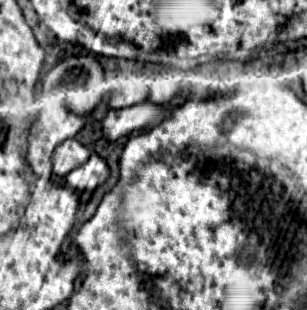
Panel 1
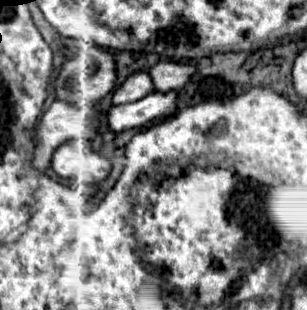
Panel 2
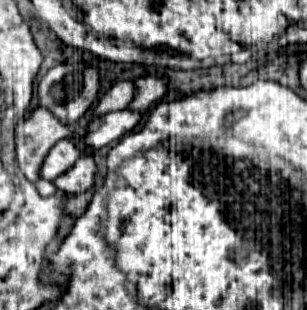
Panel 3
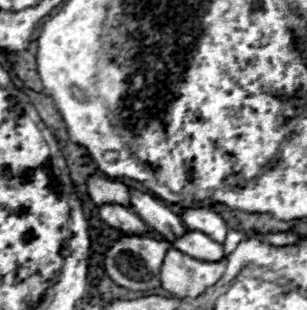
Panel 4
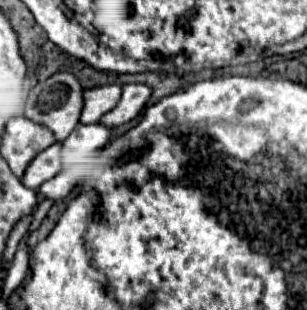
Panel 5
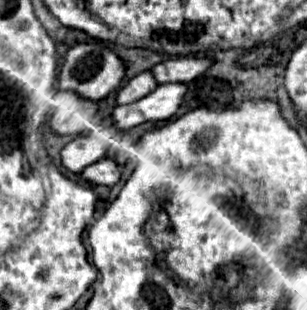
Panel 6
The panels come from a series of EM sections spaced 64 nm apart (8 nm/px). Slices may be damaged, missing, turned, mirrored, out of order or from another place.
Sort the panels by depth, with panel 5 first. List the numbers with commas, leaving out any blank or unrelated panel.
5, 4, 3, 1, 2, 6

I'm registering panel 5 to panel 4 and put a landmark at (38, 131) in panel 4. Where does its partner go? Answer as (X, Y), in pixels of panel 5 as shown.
(220, 57)

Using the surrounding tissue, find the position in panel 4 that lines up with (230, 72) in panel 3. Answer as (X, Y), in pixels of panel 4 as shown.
(48, 116)

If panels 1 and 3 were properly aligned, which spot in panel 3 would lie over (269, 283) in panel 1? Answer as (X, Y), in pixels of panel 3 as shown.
(265, 284)

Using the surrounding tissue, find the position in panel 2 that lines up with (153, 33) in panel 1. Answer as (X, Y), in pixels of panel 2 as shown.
(157, 28)

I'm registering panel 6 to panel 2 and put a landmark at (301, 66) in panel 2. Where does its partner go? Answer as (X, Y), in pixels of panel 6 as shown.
(298, 68)

